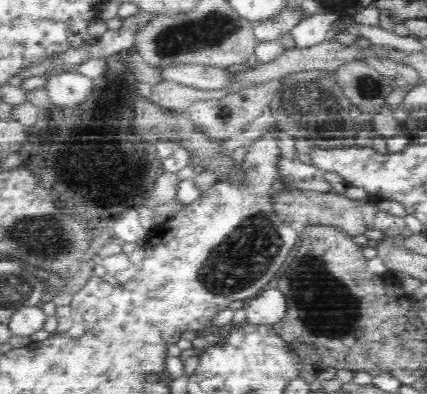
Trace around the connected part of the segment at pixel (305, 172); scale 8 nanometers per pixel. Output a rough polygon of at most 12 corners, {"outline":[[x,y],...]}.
{"outline":[[283,158],[278,178],[291,189],[334,192],[325,170]]}

